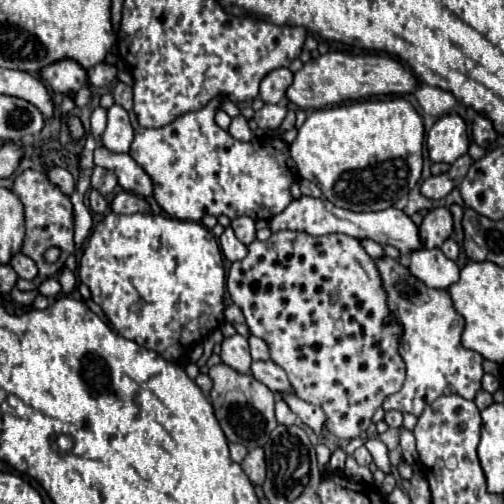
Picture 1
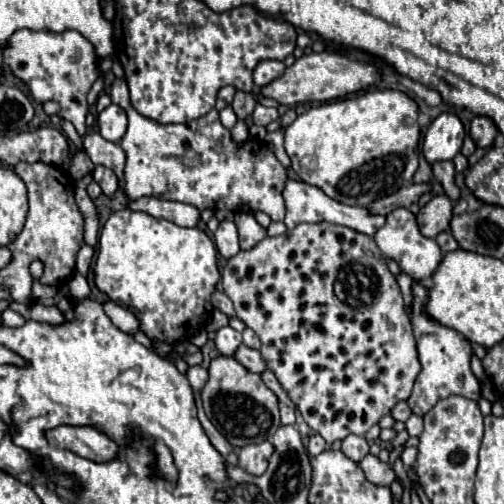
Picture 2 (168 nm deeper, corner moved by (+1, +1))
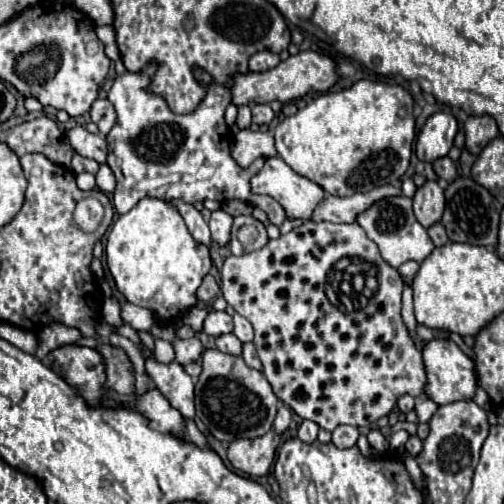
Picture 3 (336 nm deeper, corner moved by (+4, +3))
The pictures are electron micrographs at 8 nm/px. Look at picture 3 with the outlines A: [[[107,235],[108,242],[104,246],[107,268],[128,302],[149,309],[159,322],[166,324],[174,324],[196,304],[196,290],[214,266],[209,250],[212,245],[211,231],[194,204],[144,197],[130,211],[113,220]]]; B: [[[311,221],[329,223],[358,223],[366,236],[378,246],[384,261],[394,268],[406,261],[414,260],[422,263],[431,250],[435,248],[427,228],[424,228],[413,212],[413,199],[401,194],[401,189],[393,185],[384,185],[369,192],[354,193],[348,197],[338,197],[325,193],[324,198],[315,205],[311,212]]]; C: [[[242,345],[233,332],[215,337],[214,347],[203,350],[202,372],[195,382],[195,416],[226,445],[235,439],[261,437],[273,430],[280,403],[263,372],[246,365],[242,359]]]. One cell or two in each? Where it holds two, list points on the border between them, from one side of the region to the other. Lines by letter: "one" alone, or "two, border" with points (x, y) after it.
A: two, border (170, 202), (176, 207), (193, 240), (197, 244), (203, 244), (208, 248)
B: two, border (400, 194), (379, 198), (360, 212), (354, 218), (355, 221)
C: two, border (214, 347), (223, 352), (240, 356)

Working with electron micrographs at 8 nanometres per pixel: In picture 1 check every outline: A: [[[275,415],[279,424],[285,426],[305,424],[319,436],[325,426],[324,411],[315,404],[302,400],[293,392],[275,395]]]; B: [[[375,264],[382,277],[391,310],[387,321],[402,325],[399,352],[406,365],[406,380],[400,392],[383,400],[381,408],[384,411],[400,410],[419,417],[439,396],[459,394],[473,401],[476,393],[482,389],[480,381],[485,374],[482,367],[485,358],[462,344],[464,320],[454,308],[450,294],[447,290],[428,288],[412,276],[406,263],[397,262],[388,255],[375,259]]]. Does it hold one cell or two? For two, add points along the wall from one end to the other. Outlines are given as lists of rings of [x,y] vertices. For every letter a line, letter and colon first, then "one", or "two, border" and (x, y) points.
A: two, border (279, 394), (279, 397), (297, 415), (300, 422)
B: one

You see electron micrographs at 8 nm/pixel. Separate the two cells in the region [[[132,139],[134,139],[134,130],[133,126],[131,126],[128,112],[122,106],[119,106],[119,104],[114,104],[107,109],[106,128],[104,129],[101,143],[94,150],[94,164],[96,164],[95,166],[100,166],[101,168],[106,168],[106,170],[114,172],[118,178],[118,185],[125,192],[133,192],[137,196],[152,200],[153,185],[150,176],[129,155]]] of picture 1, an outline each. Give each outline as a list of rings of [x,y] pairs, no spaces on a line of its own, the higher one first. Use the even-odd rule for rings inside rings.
[[[114,104],[107,109],[107,123],[100,144],[111,152],[129,153],[132,139],[134,130],[128,112],[119,104]]]
[[[98,144],[93,156],[95,166],[114,172],[118,178],[118,185],[125,192],[133,192],[137,196],[152,200],[152,180],[129,153],[111,152],[106,146]]]

